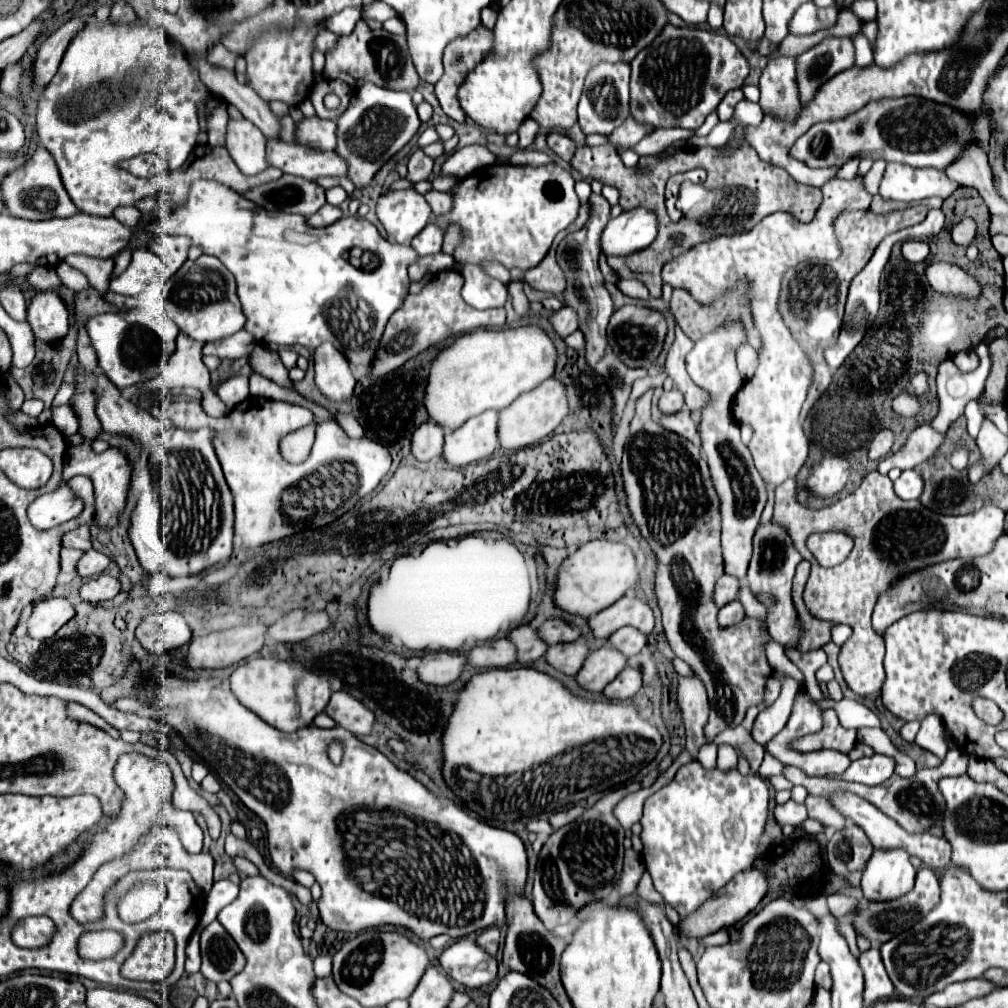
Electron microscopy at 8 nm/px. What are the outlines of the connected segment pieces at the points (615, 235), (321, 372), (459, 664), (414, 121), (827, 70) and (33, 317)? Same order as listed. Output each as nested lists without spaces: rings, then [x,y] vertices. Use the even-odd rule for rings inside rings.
[[[644,208],[622,212],[618,218],[612,218],[606,224],[600,236],[600,252],[604,256],[628,256],[650,246],[656,238],[656,232],[658,222],[652,212]]]
[[[324,342],[314,350],[314,370],[316,386],[330,400],[342,402],[352,396],[354,376],[350,372],[350,362],[330,342]]]
[[[428,652],[422,656],[416,674],[418,680],[430,686],[446,686],[466,670],[466,656],[462,652]]]
[[[366,82],[350,100],[350,106],[336,120],[336,154],[348,162],[348,178],[356,188],[366,188],[376,172],[400,152],[418,132],[420,118],[408,92],[394,92]]]
[[[830,36],[822,50],[808,50],[798,58],[798,86],[802,102],[808,102],[824,80],[854,66],[854,44],[850,38]]]
[[[56,290],[38,292],[28,306],[28,322],[38,340],[52,344],[68,334],[68,308]]]

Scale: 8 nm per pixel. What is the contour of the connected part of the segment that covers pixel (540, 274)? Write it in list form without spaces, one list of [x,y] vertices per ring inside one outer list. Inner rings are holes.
[[[580,208],[578,218],[572,222],[572,226],[568,226],[566,230],[558,233],[552,243],[550,252],[546,254],[546,258],[536,268],[526,270],[526,274],[524,274],[524,282],[526,284],[530,284],[534,290],[548,292],[548,294],[560,294],[560,292],[564,292],[566,280],[564,280],[564,274],[560,272],[560,268],[556,264],[556,250],[562,239],[569,233],[578,231],[584,226],[586,218],[588,218],[588,210]]]

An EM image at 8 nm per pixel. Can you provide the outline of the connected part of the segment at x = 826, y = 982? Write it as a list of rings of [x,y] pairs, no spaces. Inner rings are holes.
[[[820,962],[816,968],[816,986],[818,988],[832,988],[832,976],[830,976],[830,966],[826,962]]]

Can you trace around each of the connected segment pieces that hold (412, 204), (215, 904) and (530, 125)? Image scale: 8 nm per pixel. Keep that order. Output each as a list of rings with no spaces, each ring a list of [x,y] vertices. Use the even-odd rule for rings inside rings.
[[[392,190],[380,196],[376,216],[390,240],[410,244],[410,240],[430,222],[432,208],[416,190]]]
[[[218,880],[218,882],[214,882],[212,890],[206,896],[204,914],[202,914],[202,922],[198,926],[198,932],[202,932],[204,926],[208,926],[212,920],[216,920],[216,914],[220,912],[220,908],[224,908],[230,902],[234,902],[236,896],[238,896],[238,886],[232,884],[230,880]]]
[[[528,118],[528,120],[520,126],[520,130],[518,130],[518,136],[520,136],[520,140],[518,140],[518,148],[520,148],[520,150],[522,150],[522,148],[526,148],[528,144],[532,144],[532,142],[534,142],[538,128],[540,128],[540,126],[538,126],[532,118]]]

